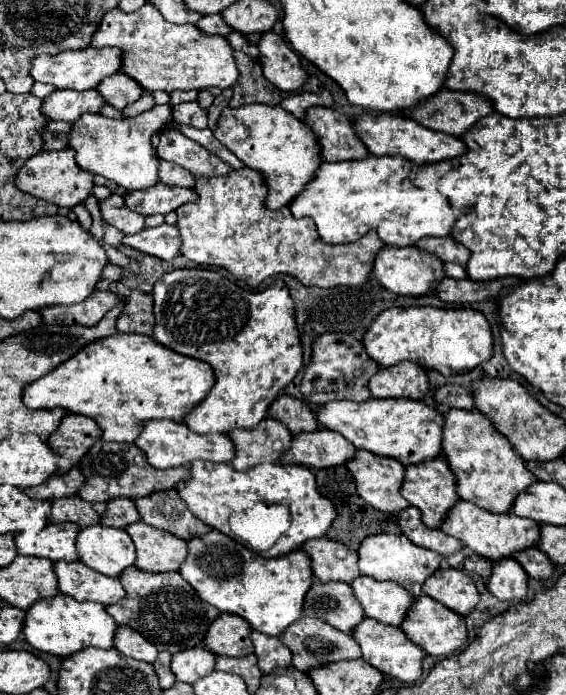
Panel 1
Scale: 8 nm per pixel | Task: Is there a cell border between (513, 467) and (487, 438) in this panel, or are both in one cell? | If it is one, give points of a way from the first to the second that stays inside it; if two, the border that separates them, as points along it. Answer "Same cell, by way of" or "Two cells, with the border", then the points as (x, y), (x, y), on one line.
Same cell, by way of (506, 460)

